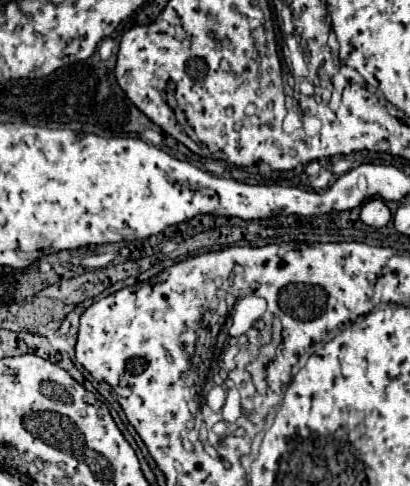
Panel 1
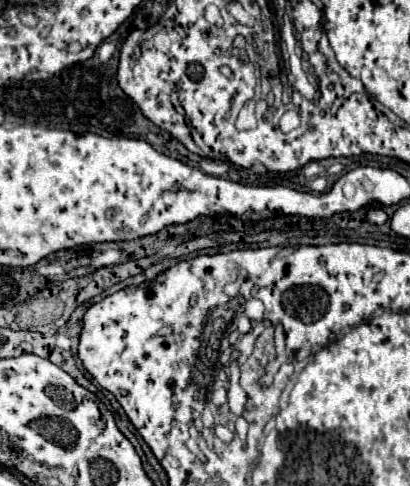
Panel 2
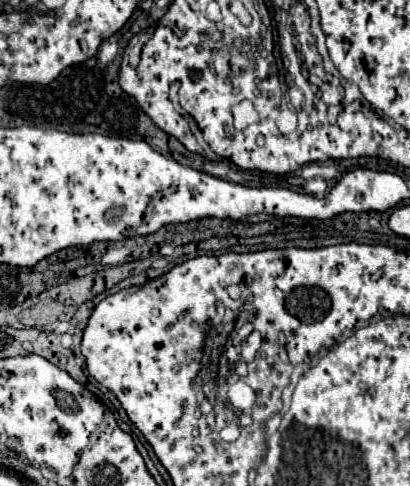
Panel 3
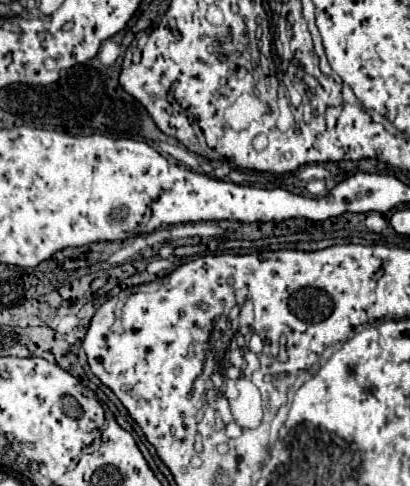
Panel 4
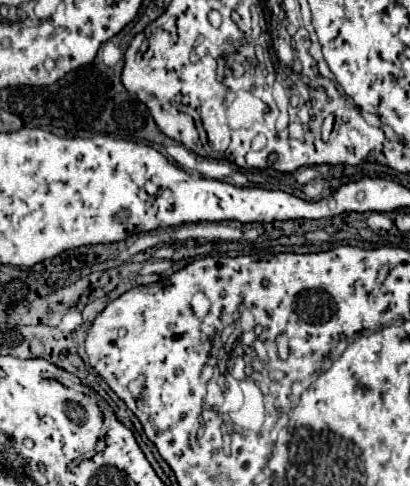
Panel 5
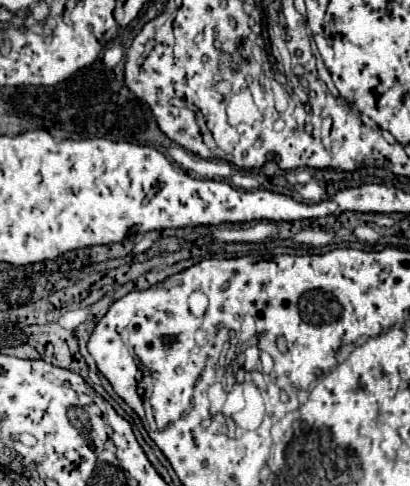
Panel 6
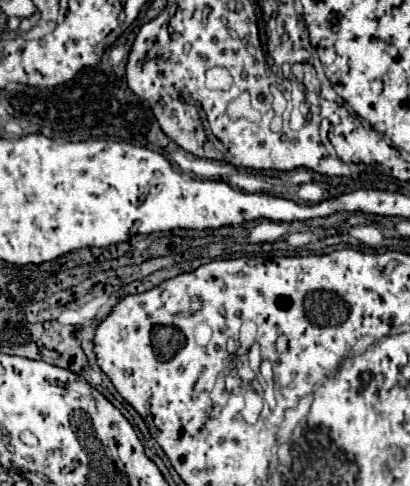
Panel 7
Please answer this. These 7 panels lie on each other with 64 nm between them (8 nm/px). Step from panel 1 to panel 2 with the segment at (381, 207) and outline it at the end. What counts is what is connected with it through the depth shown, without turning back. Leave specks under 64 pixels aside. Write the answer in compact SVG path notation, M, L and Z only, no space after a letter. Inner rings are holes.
M370 206L370 208L366 210L366 220L380 226L380 224L384 224L384 222L388 220L388 214L386 214L380 206Z

